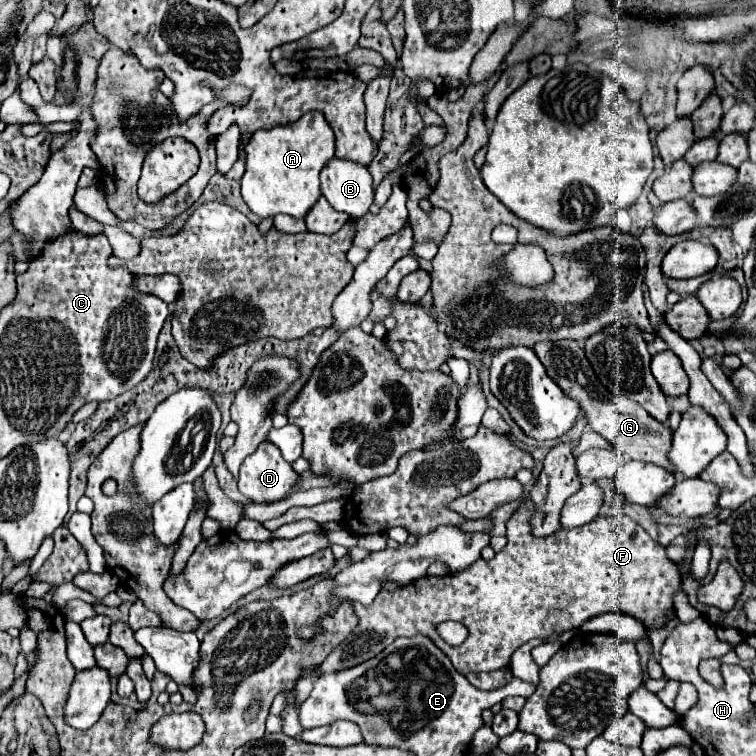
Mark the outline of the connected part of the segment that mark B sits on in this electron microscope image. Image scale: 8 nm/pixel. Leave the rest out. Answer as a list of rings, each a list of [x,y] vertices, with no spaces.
[[[332,159],[328,167],[324,167],[320,175],[320,189],[322,195],[328,199],[328,203],[350,217],[362,217],[368,213],[372,201],[374,201],[374,189],[372,189],[372,177],[368,175],[366,167],[358,167],[356,163],[344,163],[344,159]]]

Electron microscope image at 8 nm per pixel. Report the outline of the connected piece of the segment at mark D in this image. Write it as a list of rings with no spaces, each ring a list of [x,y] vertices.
[[[266,441],[260,443],[240,467],[240,491],[256,503],[276,503],[284,499],[296,479],[298,475],[292,465]]]

